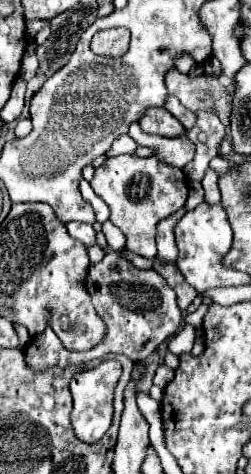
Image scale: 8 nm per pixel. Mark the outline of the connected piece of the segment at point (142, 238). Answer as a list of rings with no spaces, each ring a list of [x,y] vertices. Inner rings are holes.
[[[119,155],[107,159],[101,167],[95,169],[91,179],[91,189],[107,203],[111,215],[109,219],[123,231],[127,237],[127,249],[153,259],[157,255],[155,249],[155,225],[157,221],[165,219],[173,211],[185,205],[187,201],[187,181],[181,169],[161,165],[155,157],[131,157]]]

